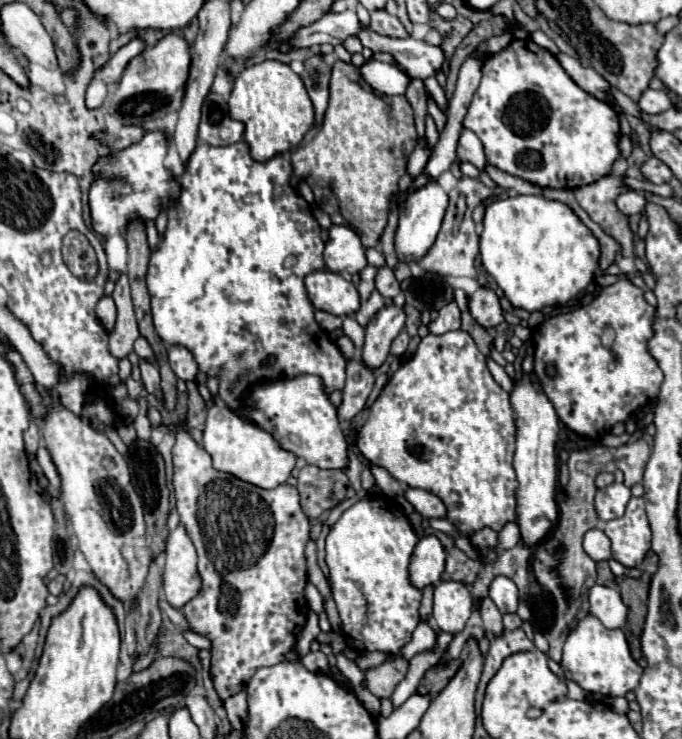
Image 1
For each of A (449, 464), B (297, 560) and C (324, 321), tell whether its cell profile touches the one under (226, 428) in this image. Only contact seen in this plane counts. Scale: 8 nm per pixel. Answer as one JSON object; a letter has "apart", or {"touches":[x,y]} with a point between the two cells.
{"A":"apart","B":{"touches":[236,476]},"C":"apart"}

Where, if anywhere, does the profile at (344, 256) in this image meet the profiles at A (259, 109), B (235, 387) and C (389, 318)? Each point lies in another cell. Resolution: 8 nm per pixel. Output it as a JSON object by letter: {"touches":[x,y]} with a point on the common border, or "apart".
{"A":"apart","B":{"touches":[322,254]},"C":"apart"}

